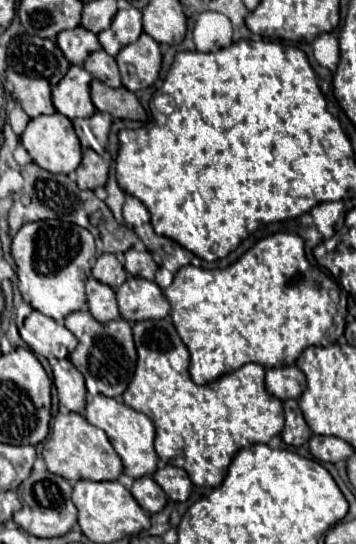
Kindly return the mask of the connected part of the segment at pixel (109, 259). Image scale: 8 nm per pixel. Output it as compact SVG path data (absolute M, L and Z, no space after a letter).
M102 254L92 266L92 276L110 288L118 288L126 280L126 270L114 254Z

